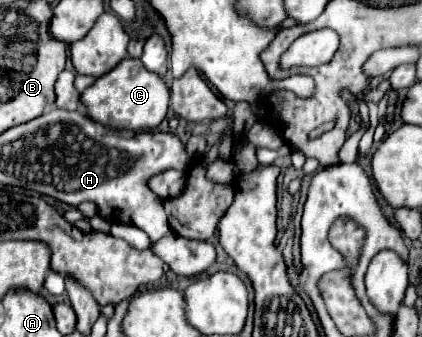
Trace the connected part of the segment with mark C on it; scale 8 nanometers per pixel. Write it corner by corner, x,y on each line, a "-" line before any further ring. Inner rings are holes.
124,58
106,76
98,78
90,88
86,88
82,100
88,108
88,116
94,122
114,130
150,130
166,118
170,106
170,88
164,76
148,72
140,60

